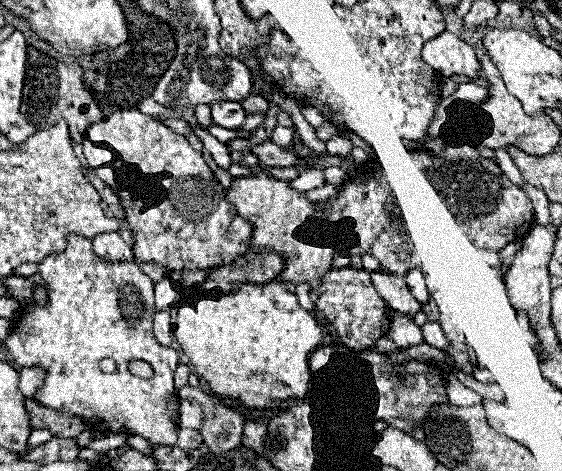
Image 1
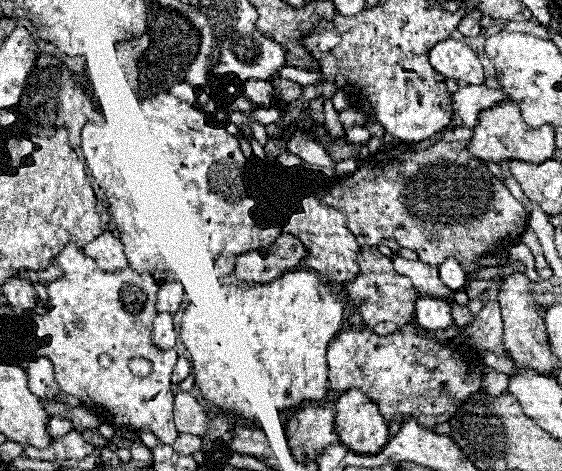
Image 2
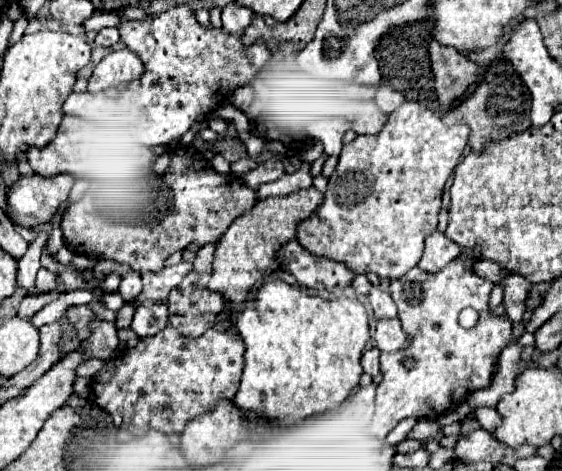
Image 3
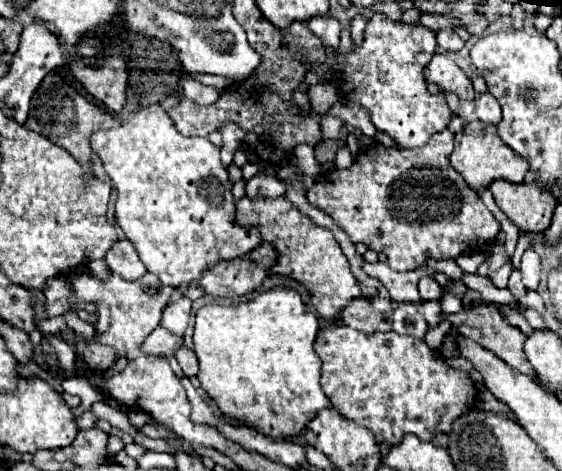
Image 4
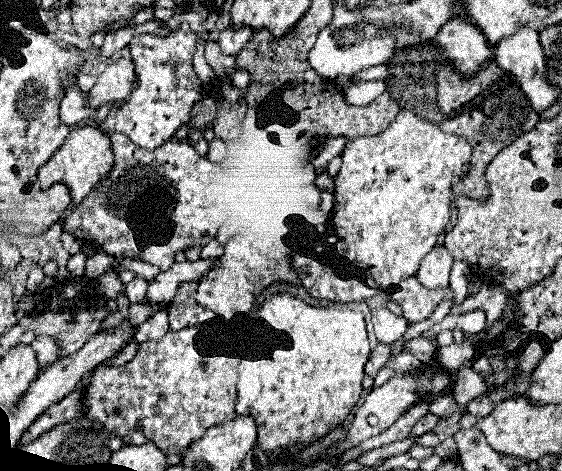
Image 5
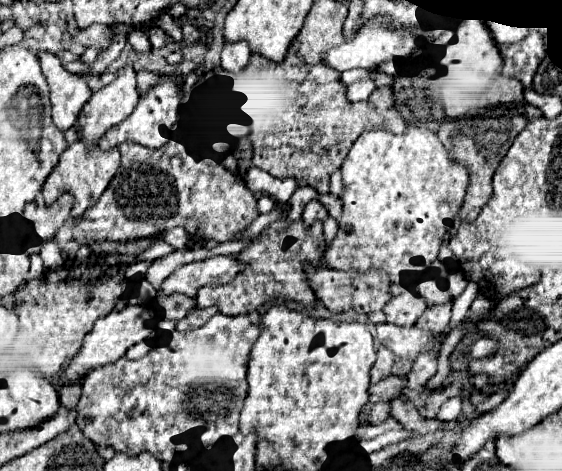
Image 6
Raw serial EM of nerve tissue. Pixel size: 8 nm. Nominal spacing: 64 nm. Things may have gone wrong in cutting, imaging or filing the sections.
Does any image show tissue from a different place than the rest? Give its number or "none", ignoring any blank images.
none

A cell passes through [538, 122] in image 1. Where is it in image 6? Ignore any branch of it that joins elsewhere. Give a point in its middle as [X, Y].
[86, 172]

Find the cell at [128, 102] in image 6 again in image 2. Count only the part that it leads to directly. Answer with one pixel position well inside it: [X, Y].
[451, 58]

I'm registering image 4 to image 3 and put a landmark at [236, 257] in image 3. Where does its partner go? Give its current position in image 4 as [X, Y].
[325, 257]

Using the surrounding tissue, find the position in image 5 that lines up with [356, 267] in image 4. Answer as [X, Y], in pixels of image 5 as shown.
[205, 267]

